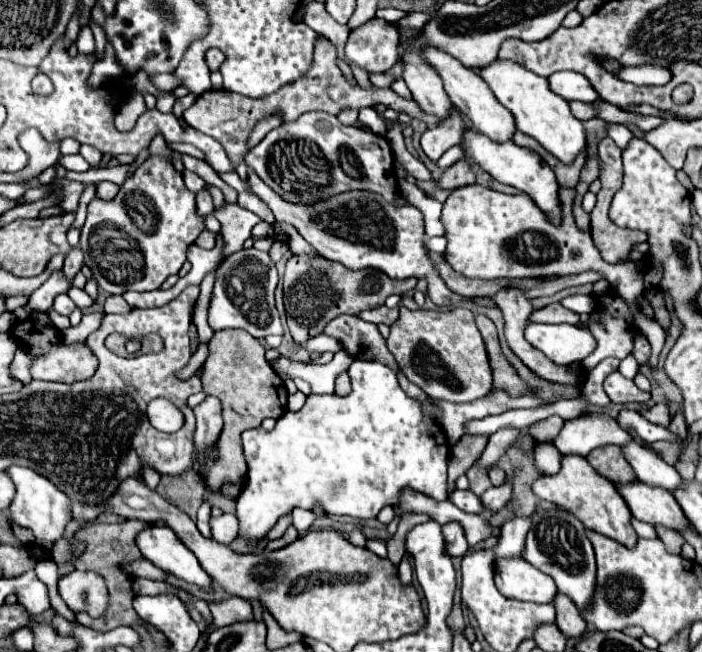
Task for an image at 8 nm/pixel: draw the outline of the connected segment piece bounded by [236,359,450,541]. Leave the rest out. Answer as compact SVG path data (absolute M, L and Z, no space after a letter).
M356 359L350 365L350 381L352 381L352 393L348 397L338 397L338 395L308 395L306 405L298 411L298 413L284 413L284 417L278 419L276 427L272 431L266 431L262 427L258 429L248 429L242 433L242 443L244 443L244 457L248 463L248 475L246 475L246 485L244 491L240 493L240 497L236 499L236 513L238 513L238 521L240 521L240 537L250 539L250 541L260 541L264 539L264 535L278 523L278 519L282 515L292 513L294 507L302 507L306 511L314 511L316 507L320 507L326 515L350 515L354 519L374 519L382 507L390 505L398 505L400 503L400 493L404 489L412 489L418 493L424 493L426 497L432 497L436 501L444 501L446 499L446 467L448 467L448 457L450 457L450 447L446 441L444 431L440 429L440 425L430 419L428 415L424 415L422 411L422 403L414 401L412 397L408 397L402 387L398 385L396 373L376 361L362 361Z

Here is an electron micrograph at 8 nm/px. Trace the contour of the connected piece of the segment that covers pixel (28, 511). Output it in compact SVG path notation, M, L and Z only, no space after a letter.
M12 465L12 467L6 469L6 473L12 477L12 481L16 485L16 495L14 495L12 503L10 503L10 507L4 511L8 523L30 529L36 539L58 541L62 537L62 533L64 533L66 523L72 519L70 513L68 513L70 499L56 485L52 485L52 481L40 477L38 473L34 473L28 467Z

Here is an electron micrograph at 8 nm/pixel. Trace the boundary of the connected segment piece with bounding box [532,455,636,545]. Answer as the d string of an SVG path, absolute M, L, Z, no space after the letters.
M562 455L560 471L554 475L542 475L532 483L532 491L540 501L550 501L554 505L560 505L574 517L582 521L586 529L594 529L596 533L602 533L614 541L620 541L622 545L634 545L636 533L630 525L630 511L620 493L614 489L612 481L596 473L588 461L580 455Z

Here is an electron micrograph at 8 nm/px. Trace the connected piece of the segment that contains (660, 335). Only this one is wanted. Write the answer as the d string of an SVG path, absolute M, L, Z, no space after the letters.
M632 309L632 311L634 311L634 315L636 315L636 325L644 331L646 339L648 339L648 341L650 341L650 345L652 345L652 357L650 357L649 361L652 368L656 369L662 347L664 347L666 333L664 333L664 329L662 329L654 319L644 317L640 309Z

